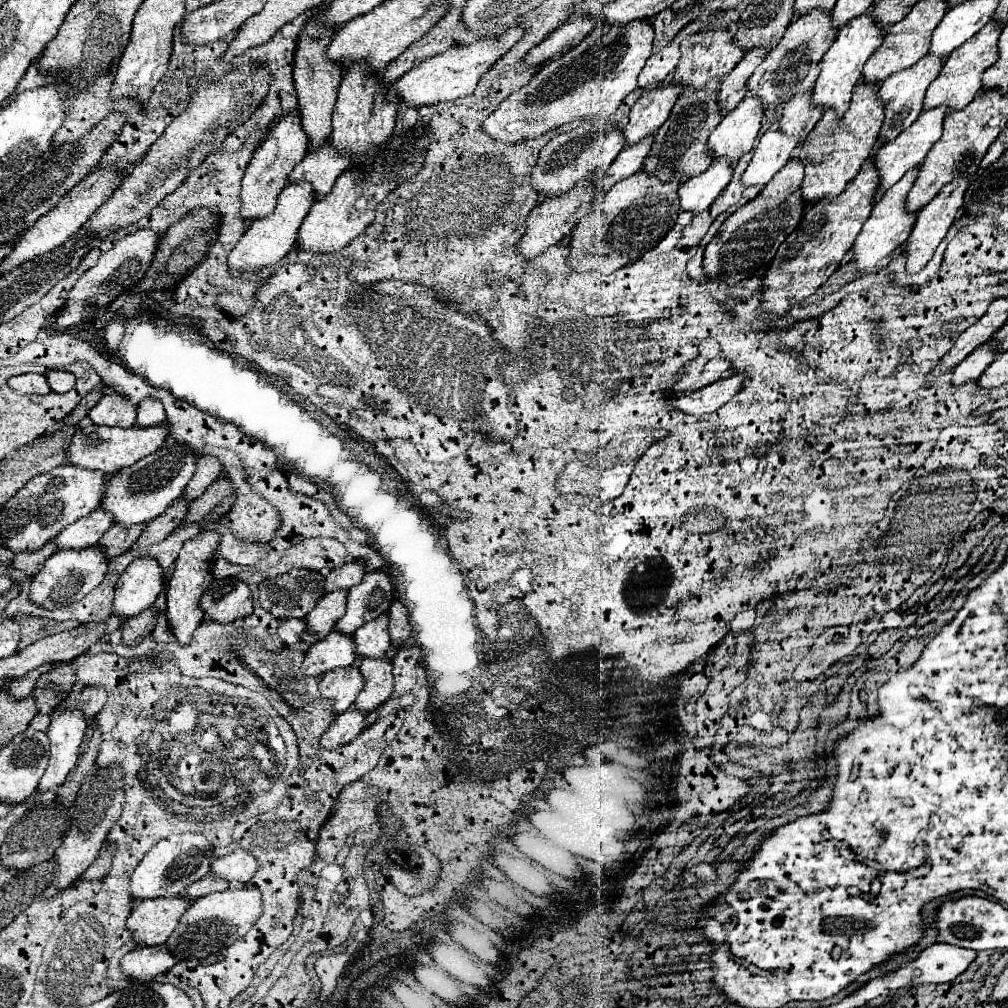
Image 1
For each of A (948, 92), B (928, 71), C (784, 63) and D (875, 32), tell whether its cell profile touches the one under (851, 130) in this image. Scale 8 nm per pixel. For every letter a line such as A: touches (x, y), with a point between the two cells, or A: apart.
A: apart
B: touches (883, 110)
C: apart
D: touches (848, 105)

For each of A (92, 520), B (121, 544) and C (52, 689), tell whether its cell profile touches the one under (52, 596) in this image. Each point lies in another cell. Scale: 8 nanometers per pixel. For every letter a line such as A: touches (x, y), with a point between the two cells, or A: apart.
A: touches (76, 548)
B: touches (104, 551)
C: apart

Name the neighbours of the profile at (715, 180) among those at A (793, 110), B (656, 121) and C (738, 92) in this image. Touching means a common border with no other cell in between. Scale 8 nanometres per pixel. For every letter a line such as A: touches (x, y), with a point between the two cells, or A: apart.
A: apart
B: apart
C: apart

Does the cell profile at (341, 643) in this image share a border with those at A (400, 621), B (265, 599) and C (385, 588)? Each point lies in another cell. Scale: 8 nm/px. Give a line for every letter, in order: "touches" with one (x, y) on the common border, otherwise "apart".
A: apart
B: apart
C: touches (342, 632)

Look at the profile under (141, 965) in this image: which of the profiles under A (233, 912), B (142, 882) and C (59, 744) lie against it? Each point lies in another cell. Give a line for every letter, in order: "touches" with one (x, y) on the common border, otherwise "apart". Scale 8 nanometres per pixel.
A: touches (170, 952)
B: apart
C: apart

